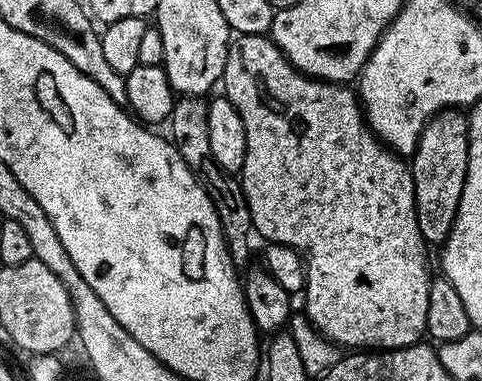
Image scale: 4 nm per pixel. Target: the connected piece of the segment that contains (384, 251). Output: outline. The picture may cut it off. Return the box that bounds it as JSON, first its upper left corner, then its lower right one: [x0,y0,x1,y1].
[221,33,432,351]

